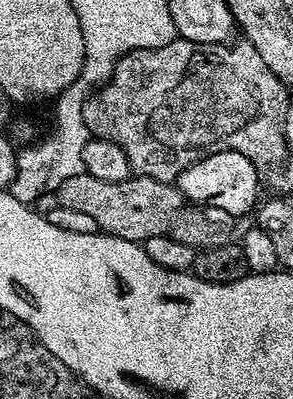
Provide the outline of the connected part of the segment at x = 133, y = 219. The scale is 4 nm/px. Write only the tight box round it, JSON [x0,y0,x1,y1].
[56,172,184,243]

